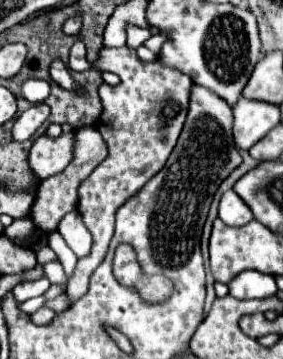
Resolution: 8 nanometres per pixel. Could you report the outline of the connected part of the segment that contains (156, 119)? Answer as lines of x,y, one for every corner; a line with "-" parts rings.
127,45
101,49
97,65
103,71
117,73
121,77
121,85
99,87
103,111
97,120
99,123
96,128
109,147
109,155
79,187
77,209
93,235
93,249
89,257
77,261
77,267
69,277
67,299
71,303
75,303
87,293
89,277
107,253
115,227
115,211
131,195
135,195
165,165
167,157
171,155
187,117
189,93
193,85
191,77
177,69
165,67
159,59
153,59
149,63
141,61
135,49

